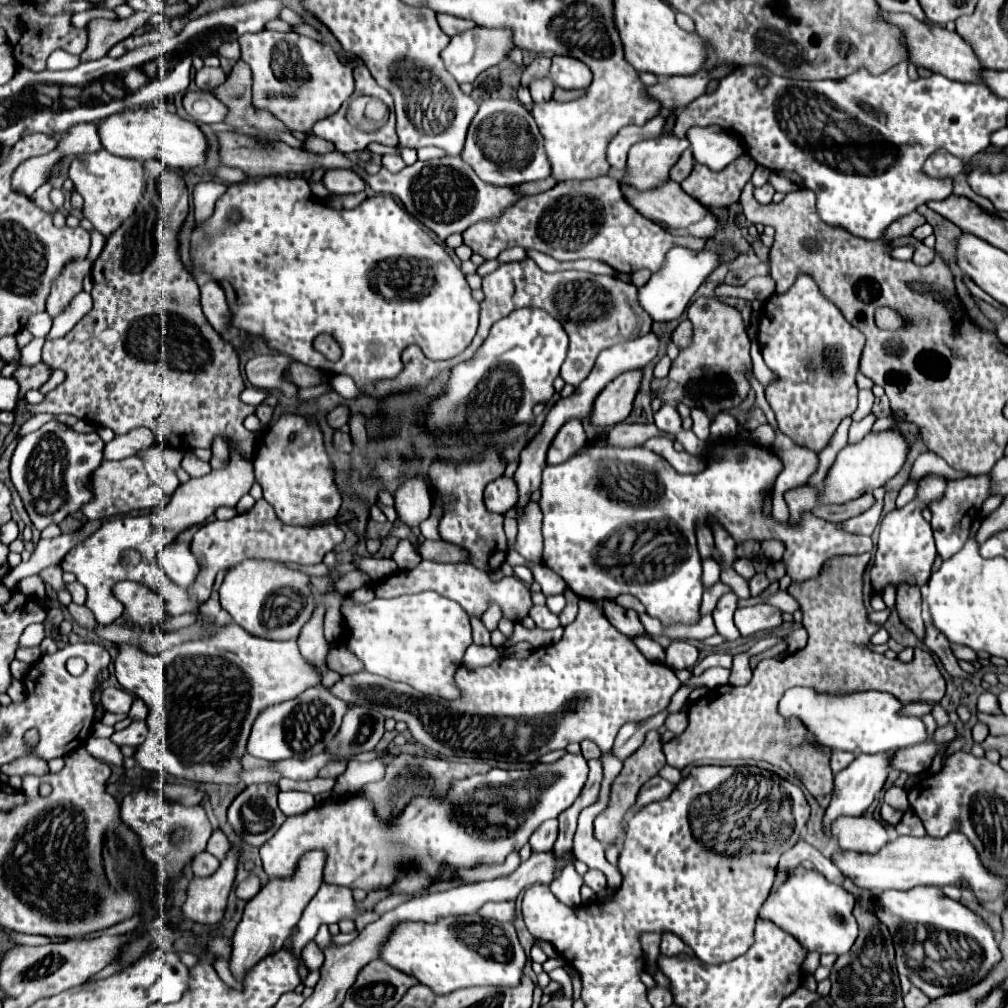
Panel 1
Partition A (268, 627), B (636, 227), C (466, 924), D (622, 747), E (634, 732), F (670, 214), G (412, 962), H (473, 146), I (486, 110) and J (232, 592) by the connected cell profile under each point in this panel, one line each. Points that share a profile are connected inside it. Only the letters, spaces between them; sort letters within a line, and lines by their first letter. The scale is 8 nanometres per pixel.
A J
B
C G
D E
F
H I

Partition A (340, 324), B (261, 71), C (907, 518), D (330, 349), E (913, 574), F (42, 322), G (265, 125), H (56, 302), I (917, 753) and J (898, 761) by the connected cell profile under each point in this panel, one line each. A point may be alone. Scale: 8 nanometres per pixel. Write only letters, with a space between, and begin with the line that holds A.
A
B
C E
D
F
G
H
I J

